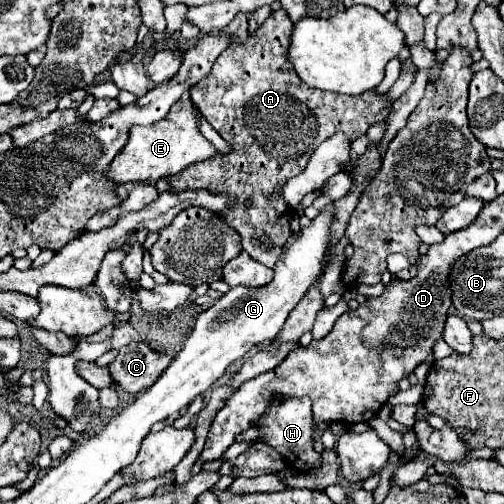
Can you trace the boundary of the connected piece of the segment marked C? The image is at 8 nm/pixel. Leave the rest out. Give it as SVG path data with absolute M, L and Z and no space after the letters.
M129 343L119 349L119 355L109 363L113 387L125 393L141 393L151 387L173 355L153 351L147 343Z

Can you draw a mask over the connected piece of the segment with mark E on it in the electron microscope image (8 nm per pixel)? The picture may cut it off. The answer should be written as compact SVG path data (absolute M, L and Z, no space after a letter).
M187 87L185 95L181 95L181 99L171 107L167 119L147 125L147 127L141 127L141 125L131 127L127 145L113 159L109 171L105 171L107 173L105 177L109 181L113 181L115 185L123 185L123 183L131 183L131 181L155 183L167 175L175 175L175 173L183 171L191 163L205 161L211 155L215 155L215 147L199 133L197 109L193 107L193 101L189 99L189 91L191 89Z

